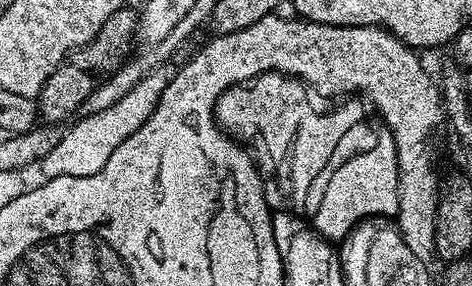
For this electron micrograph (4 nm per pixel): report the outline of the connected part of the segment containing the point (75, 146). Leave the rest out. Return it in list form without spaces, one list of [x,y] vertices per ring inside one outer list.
[[[164,65],[156,67],[140,79],[118,103],[114,103],[104,111],[81,116],[78,123],[71,128],[68,127],[60,143],[40,161],[46,179],[62,176],[88,177],[98,173],[99,169],[106,165],[114,150],[118,149],[118,145],[137,132],[149,119],[150,113],[153,112],[171,79],[172,73],[168,69]]]

